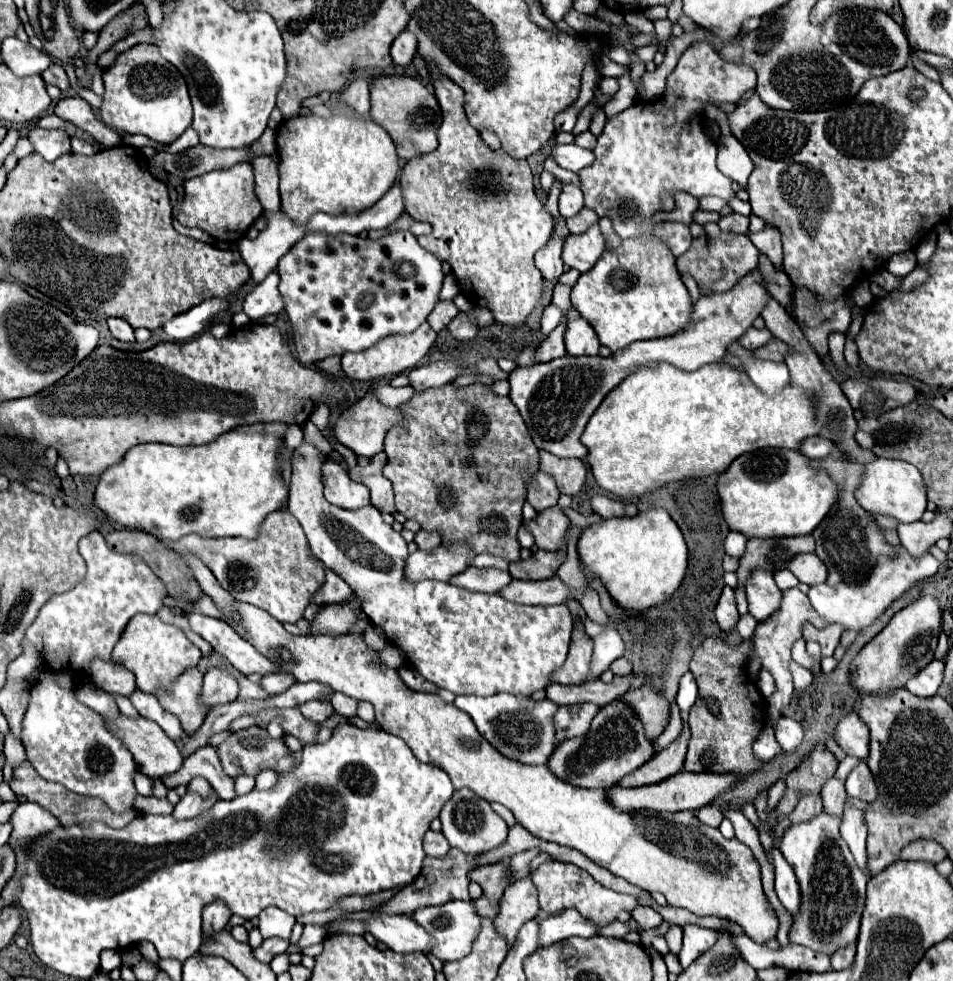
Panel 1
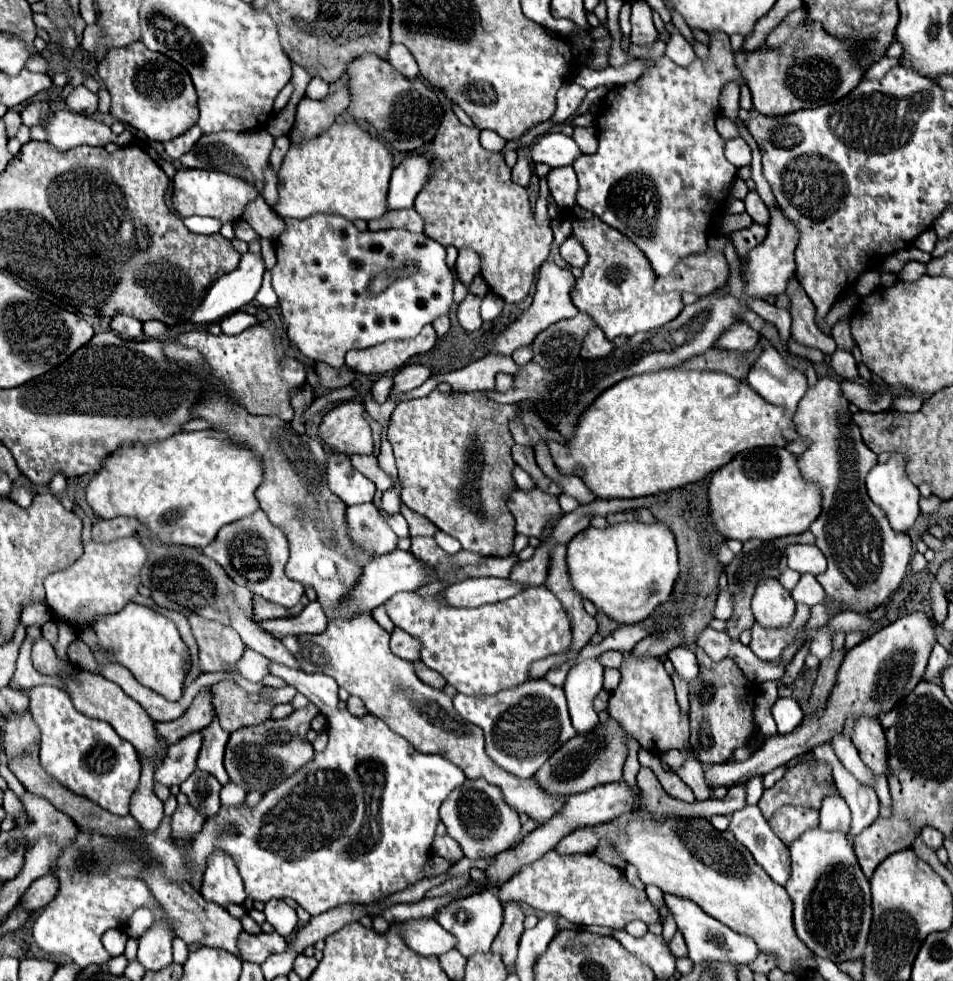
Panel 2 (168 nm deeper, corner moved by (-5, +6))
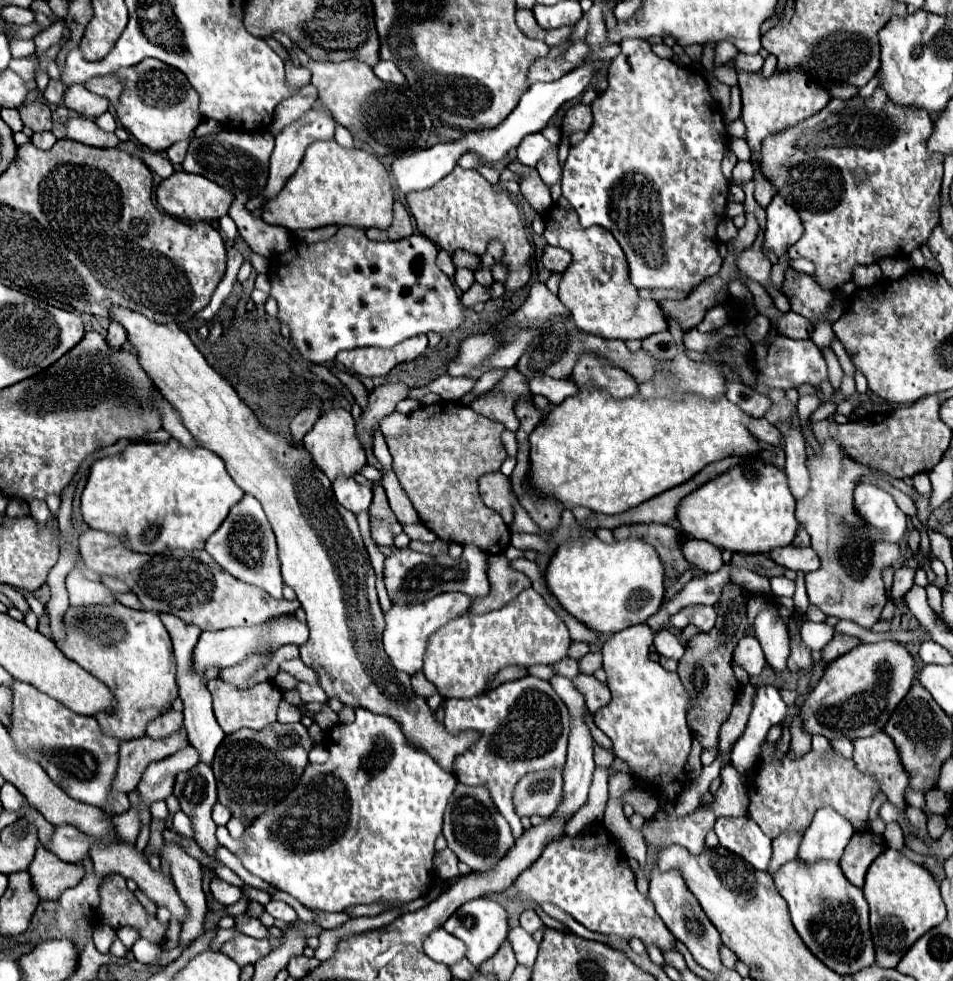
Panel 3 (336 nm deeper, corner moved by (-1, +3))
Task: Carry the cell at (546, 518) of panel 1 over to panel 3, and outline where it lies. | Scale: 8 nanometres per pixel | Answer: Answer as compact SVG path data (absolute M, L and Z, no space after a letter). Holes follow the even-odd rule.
M501 471L479 477L479 495L487 507L495 509L503 517L503 521L511 525L515 497L511 495L509 479Z

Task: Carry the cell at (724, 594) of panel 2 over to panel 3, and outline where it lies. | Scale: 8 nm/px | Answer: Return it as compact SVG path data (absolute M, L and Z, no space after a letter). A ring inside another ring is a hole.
M693 605L693 613L691 613L689 623L695 625L701 633L707 633L707 631L715 625L715 619L717 619L717 613L715 613L713 607L707 607L707 605Z

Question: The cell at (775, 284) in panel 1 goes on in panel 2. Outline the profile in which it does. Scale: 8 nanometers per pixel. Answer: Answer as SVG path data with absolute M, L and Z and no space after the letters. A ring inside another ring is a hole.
M791 278L787 284L785 294L789 296L789 312L793 318L793 326L791 326L791 336L795 340L799 340L799 344L811 346L811 348L819 348L823 354L833 354L837 344L831 336L823 334L817 326L815 326L815 306L809 300L809 296L805 294L805 290L801 288L801 284Z

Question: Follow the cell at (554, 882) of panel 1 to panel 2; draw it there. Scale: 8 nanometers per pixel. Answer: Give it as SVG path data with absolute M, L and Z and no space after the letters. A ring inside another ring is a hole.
M547 852L533 864L527 864L511 880L507 880L497 892L501 904L511 900L525 902L541 912L557 912L557 916L567 918L575 924L597 924L609 928L625 928L631 920L643 920L647 924L659 922L659 914L649 902L645 890L631 886L623 872L601 862L595 854L569 854L559 856L557 852Z

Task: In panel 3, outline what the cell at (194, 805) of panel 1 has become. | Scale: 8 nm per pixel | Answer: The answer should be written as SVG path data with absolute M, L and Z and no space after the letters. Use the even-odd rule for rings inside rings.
M165 843L163 859L171 865L171 875L175 889L179 891L179 897L183 899L187 907L187 919L181 923L179 933L179 945L189 947L197 937L203 935L203 915L207 913L207 901L205 893L201 889L201 863L193 857L189 857L179 845Z

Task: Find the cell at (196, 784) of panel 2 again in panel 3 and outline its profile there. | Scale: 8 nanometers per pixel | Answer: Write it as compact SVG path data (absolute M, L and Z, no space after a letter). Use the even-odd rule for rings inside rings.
M197 763L191 771L177 775L173 795L181 811L193 821L195 841L207 855L213 855L219 843L215 839L217 825L211 819L211 809L217 803L217 785L211 767L207 763Z

